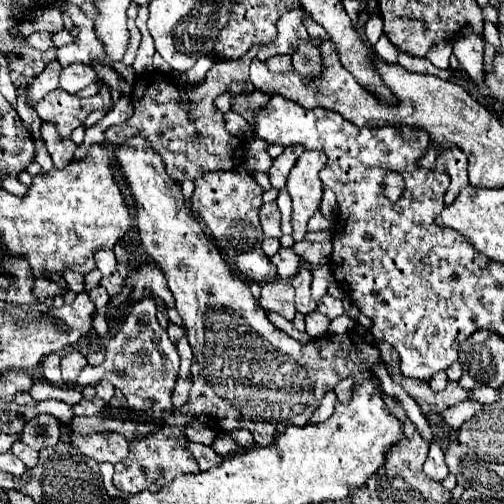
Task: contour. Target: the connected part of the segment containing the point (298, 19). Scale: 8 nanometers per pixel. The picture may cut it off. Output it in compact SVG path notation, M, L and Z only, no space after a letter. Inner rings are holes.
M294 8L278 22L278 38L272 44L272 56L276 54L294 54L300 42L308 42L310 34L304 26L304 18L310 14L304 8Z

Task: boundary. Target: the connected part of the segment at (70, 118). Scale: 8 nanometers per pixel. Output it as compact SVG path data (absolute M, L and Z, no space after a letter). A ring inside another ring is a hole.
M102 88L98 94L90 98L80 98L76 94L68 94L64 90L48 92L38 104L36 112L44 122L56 126L62 138L68 138L70 132L82 126L84 118L94 110L110 110L112 108L112 94L108 88Z

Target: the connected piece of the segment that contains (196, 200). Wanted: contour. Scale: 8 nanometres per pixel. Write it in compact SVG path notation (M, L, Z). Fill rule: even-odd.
M244 166L228 172L212 172L204 174L204 178L196 180L196 190L190 198L190 208L198 216L202 224L210 230L210 236L216 240L220 250L228 262L250 282L264 282L276 278L276 268L270 258L262 252L262 228L258 222L258 210L262 206L262 186L254 182Z

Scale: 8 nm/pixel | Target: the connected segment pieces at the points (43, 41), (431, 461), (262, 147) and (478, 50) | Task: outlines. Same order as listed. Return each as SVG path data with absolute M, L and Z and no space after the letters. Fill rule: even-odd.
M36 32L36 34L26 38L26 44L32 46L32 48L38 48L38 50L48 50L48 48L52 48L50 36L52 34L48 34L48 32Z
M438 442L430 444L430 452L428 458L424 462L424 474L436 482L442 482L448 476L448 466L444 462L444 454L442 454L442 446Z
M258 136L246 146L246 164L250 166L250 170L256 170L256 172L268 172L268 168L272 166L272 158L270 154L266 152L268 148L268 142L260 140Z
M468 30L454 40L454 56L458 58L460 68L476 82L476 86L484 82L482 46L484 46L484 40Z

